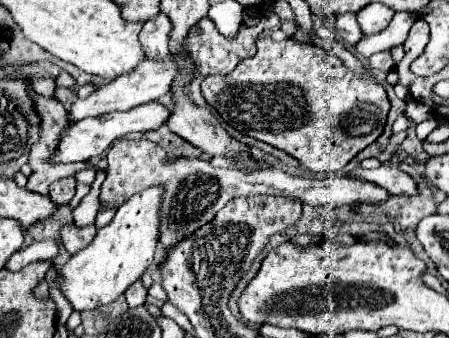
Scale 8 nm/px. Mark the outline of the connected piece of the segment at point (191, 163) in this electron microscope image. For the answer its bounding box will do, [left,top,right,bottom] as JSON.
[100,140,388,254]

